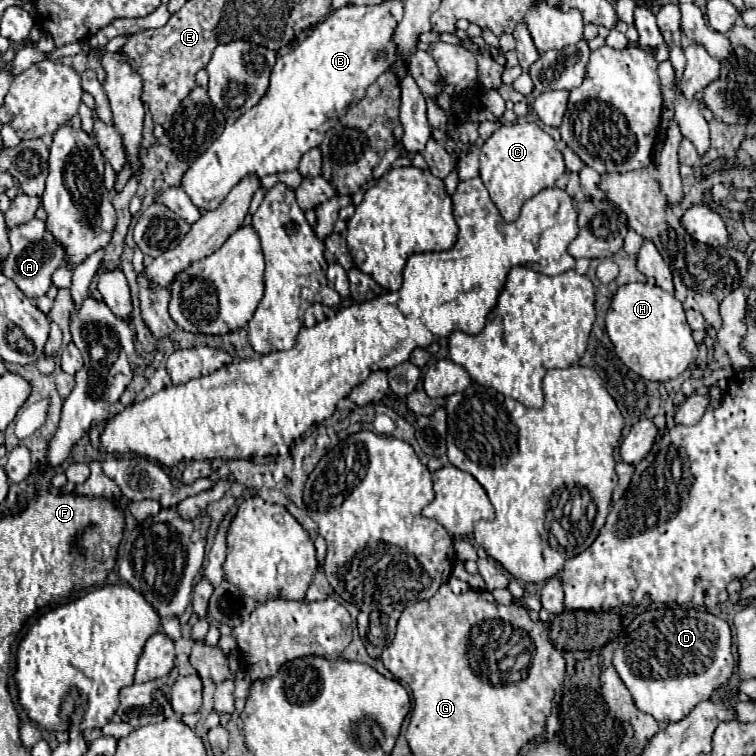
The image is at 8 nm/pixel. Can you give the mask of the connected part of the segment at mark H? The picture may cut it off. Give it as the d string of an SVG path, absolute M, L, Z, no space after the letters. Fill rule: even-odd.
M629 283L623 285L613 301L611 307L607 311L605 317L605 329L609 339L615 345L615 353L617 357L637 375L641 375L647 381L671 381L677 379L695 359L697 355L697 343L693 341L693 331L685 319L685 309L681 307L681 303L675 299L675 295L663 291L661 287L649 285L649 283Z

